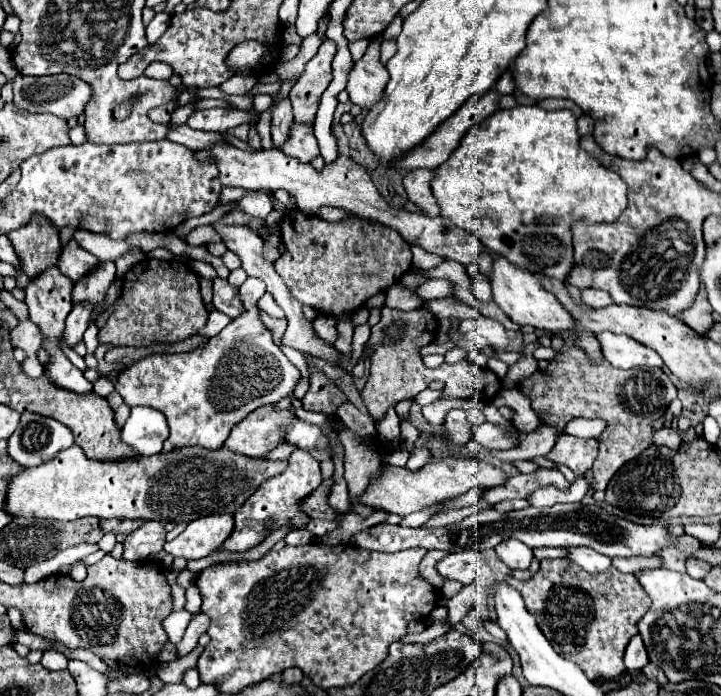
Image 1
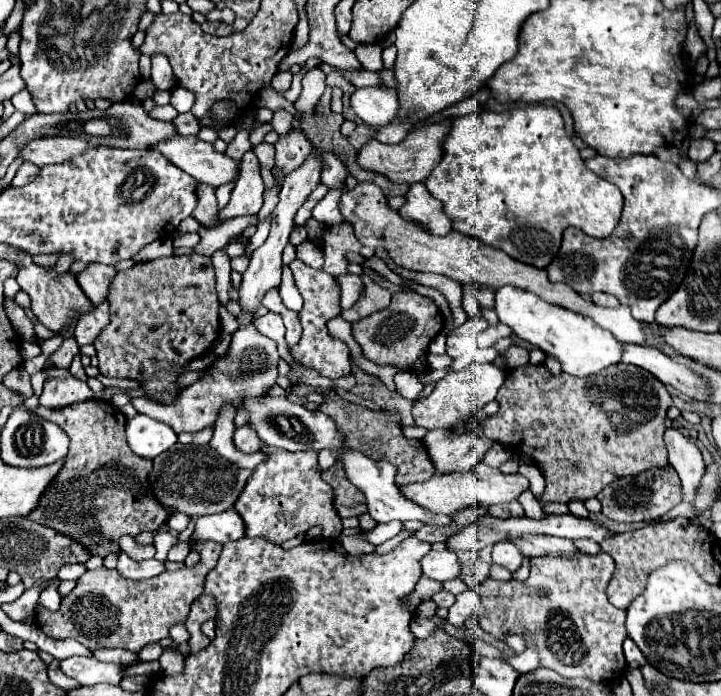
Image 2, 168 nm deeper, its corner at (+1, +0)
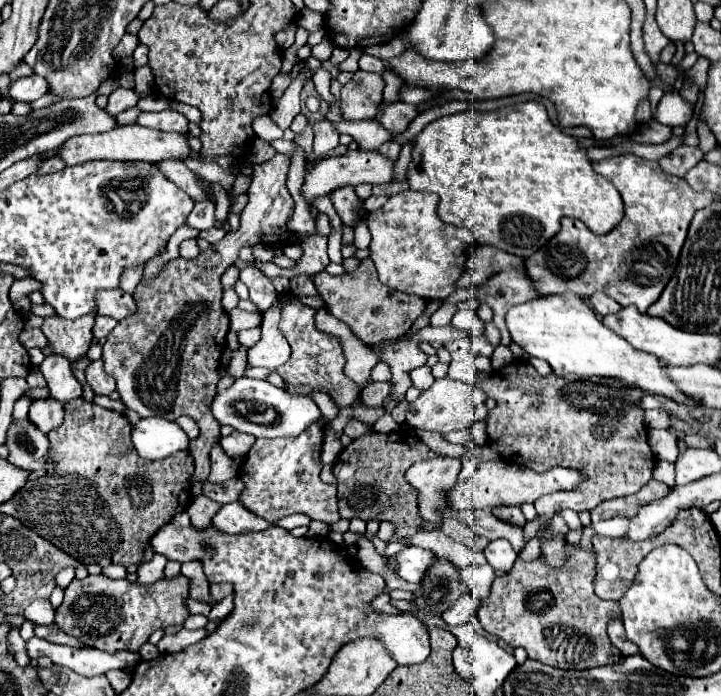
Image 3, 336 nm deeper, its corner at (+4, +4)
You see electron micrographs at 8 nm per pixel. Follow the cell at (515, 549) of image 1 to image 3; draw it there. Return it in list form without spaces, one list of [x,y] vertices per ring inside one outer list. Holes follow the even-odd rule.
[[[499,539],[499,541],[489,541],[489,545],[485,547],[483,555],[487,557],[487,563],[495,569],[495,571],[511,571],[515,559],[517,559],[517,553],[509,547],[509,543],[505,539]]]

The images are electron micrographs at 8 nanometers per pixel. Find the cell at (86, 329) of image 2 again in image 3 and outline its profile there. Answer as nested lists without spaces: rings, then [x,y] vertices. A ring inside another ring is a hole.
[[[97,315],[97,317],[95,317],[95,325],[93,325],[93,339],[103,339],[103,337],[107,337],[115,325],[117,325],[115,319]]]

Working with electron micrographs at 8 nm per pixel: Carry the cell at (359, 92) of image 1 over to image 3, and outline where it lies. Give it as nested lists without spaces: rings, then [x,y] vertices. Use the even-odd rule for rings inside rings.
[[[379,101],[377,103],[377,115],[375,121],[379,121],[385,129],[393,131],[393,133],[403,133],[407,129],[407,125],[417,117],[417,107],[411,103],[403,103],[403,101]]]

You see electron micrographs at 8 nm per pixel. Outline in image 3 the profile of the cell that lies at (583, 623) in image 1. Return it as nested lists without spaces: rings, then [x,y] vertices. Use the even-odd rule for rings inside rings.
[[[565,543],[567,559],[561,567],[551,567],[543,555],[533,561],[517,559],[513,569],[493,581],[489,597],[481,601],[479,621],[483,629],[511,647],[523,647],[529,659],[563,667],[591,669],[617,663],[621,651],[607,635],[607,623],[621,619],[617,601],[603,601],[595,595],[597,553]]]

